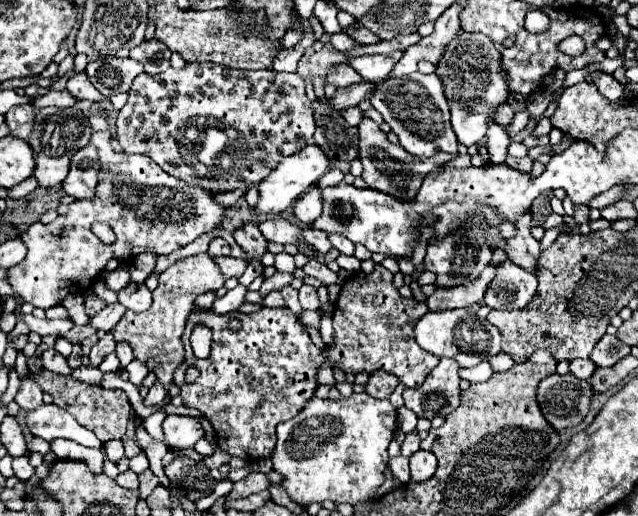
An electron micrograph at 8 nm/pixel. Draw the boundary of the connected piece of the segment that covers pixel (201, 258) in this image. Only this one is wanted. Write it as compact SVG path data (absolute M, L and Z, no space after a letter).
M199 253L183 261L177 261L175 265L171 265L159 275L159 285L153 291L153 305L143 313L127 311L113 328L119 329L119 341L125 341L131 345L135 359L145 363L147 369L157 375L157 381L167 391L173 383L175 369L185 361L181 335L197 295L207 291L219 291L223 283L225 283L225 277L219 273L219 267L207 253Z

